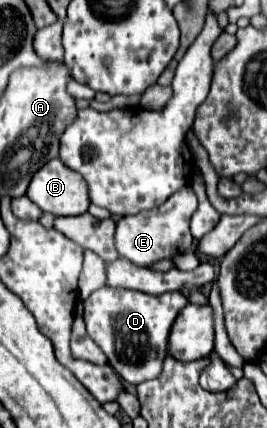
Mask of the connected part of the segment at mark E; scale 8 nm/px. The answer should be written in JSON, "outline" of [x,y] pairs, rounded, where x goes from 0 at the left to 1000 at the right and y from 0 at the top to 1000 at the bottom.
{"outline":[[[685,437],[663,451],[648,451],[603,484],[581,484],[566,493],[536,493],[513,502],[476,502],[438,516],[438,540],[431,540],[431,572],[453,600],[483,605],[506,619],[558,624],[596,605],[640,605],[663,596],[663,568],[670,568],[670,591],[693,591],[723,554],[708,544],[708,512],[738,488],[738,460],[715,437]]]}

